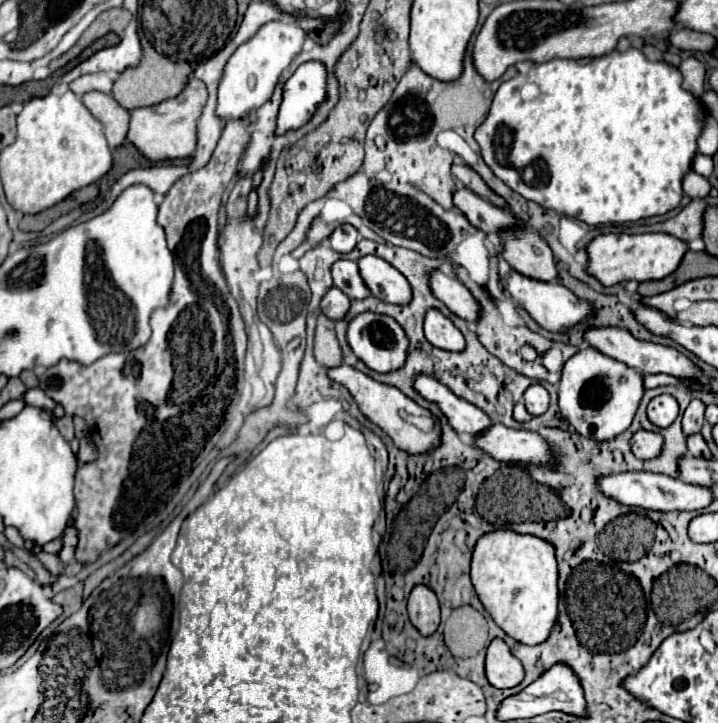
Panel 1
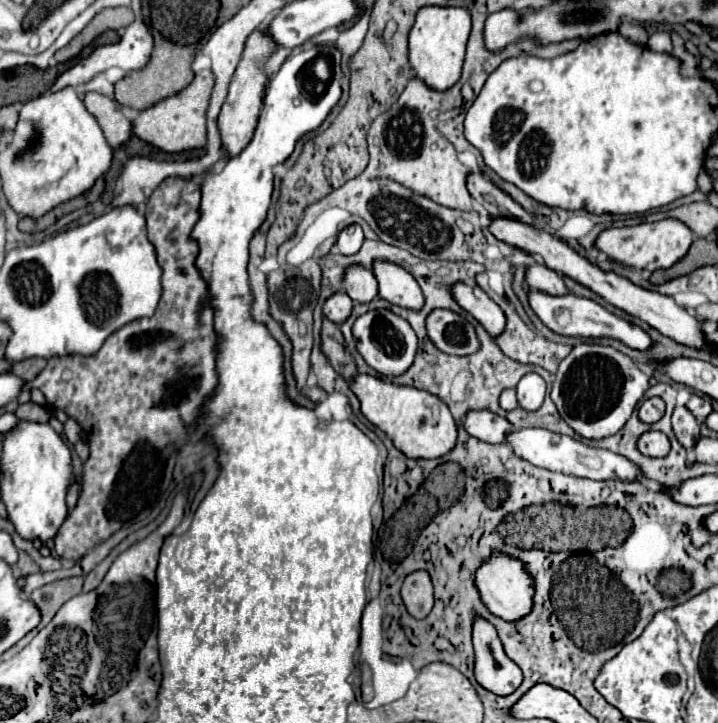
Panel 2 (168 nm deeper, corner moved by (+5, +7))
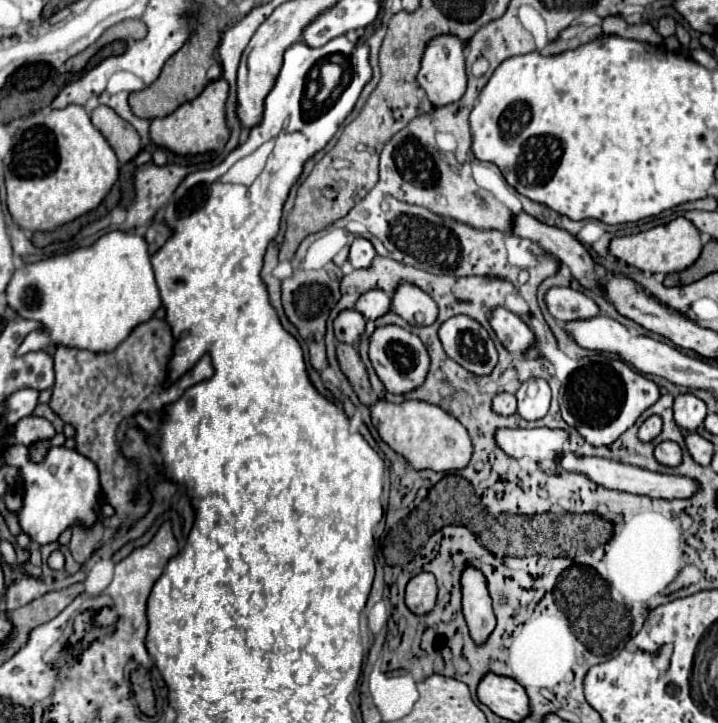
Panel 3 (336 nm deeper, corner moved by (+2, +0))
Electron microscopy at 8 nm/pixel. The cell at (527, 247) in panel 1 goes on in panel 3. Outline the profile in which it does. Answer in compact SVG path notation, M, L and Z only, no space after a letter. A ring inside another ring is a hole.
M553 287L547 293L547 307L557 321L585 321L599 315L599 307L593 299L581 291L569 287Z

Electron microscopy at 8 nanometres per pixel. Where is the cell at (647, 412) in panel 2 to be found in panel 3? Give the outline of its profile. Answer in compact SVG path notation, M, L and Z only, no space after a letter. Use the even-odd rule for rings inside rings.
M651 415L641 427L639 427L639 439L641 441L653 441L661 433L661 419L657 415Z

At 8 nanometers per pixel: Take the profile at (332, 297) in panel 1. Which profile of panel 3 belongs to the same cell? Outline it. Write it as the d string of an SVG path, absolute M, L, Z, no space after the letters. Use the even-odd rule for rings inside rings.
M355 309L339 313L339 317L335 319L335 337L341 343L351 343L351 345L359 343L363 329L365 329L365 319Z

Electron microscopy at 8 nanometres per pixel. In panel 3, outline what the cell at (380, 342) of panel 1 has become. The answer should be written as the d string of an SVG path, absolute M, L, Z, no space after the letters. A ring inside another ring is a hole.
M385 325L385 327L375 329L371 343L369 343L369 359L379 379L383 381L385 389L393 395L405 395L421 387L427 377L427 369L429 369L429 355L421 339L397 325Z

